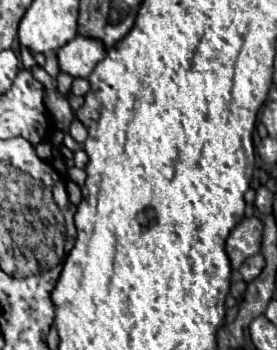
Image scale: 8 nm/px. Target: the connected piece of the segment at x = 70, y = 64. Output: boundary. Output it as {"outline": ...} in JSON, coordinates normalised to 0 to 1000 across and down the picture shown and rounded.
{"outline":[[[278,100],[264,117],[227,129],[206,157],[220,203],[264,220],[321,220],[336,191],[379,163],[379,129],[357,111]]]}

